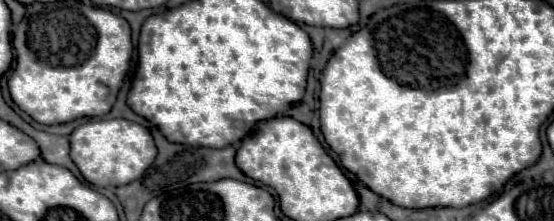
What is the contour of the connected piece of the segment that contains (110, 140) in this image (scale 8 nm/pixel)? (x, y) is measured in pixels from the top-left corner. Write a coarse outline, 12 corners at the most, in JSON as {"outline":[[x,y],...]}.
{"outline":[[124,118],[70,134],[70,158],[90,184],[142,178],[158,152],[150,130]]}

